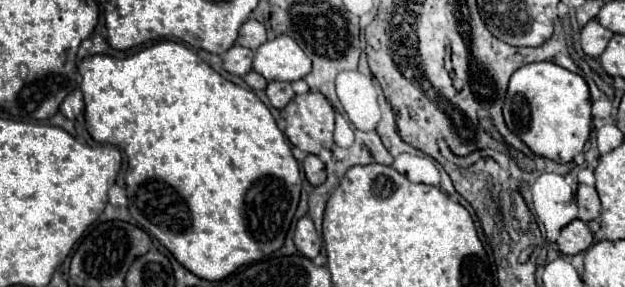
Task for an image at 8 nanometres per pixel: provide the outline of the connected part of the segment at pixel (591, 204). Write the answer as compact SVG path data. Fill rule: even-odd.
M579 184L575 200L577 200L577 206L579 206L579 220L591 222L591 220L595 220L599 216L601 202L599 202L599 196L597 196L595 188Z

